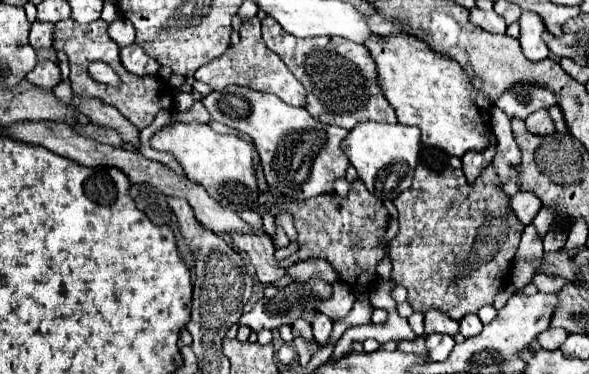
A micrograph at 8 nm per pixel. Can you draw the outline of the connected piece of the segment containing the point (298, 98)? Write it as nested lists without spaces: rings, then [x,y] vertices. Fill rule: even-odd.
[[[255,16],[255,18],[245,20],[239,28],[239,34],[241,34],[239,44],[231,44],[223,52],[223,56],[201,66],[195,72],[195,78],[209,84],[213,90],[223,90],[229,84],[237,84],[237,86],[247,86],[247,88],[253,88],[259,92],[271,92],[291,106],[307,106],[303,84],[289,72],[289,68],[283,64],[283,60],[263,44],[259,18]]]

